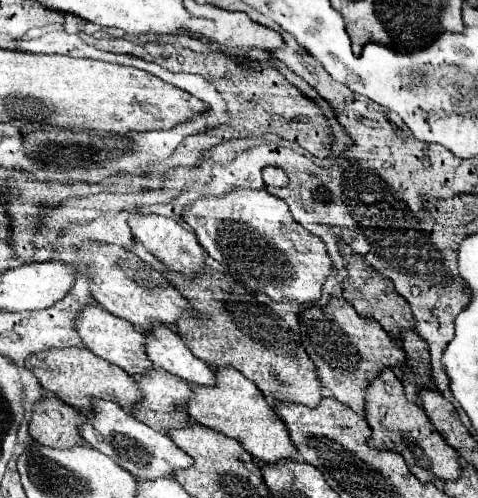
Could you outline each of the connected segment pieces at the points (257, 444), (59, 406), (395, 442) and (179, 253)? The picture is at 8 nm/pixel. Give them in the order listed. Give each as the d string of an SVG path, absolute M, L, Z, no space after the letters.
M217 366L213 368L213 372L215 372L213 386L191 384L191 398L187 402L189 416L203 426L209 426L229 438L235 438L249 454L259 458L259 462L297 458L287 428L283 426L283 422L279 422L279 418L271 410L271 404L261 394L261 390L231 366Z
M45 396L35 404L29 422L29 434L49 448L71 448L81 444L77 426L85 420L85 414L65 404L57 396Z
M391 368L371 380L365 388L365 418L371 428L369 446L377 450L391 450L405 458L409 470L419 476L421 482L437 480L455 480L459 478L459 454L443 440L443 436L431 426L423 408L405 398L401 380Z
M131 214L129 216L129 228L137 240L143 242L143 246L157 256L167 268L175 272L183 272L185 276L197 276L203 266L205 250L199 246L195 234L183 226L179 220L161 216L161 214Z

